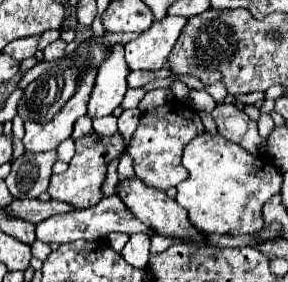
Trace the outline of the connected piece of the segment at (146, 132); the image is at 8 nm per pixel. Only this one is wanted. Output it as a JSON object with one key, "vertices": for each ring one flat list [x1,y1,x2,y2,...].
{"vertices":[[163,104,159,108,155,108,153,112,147,112,141,116,139,126,133,134,133,138,129,140,127,146,127,154,133,158,133,166,135,166,135,174,137,178,157,190,167,190,171,186,177,186,179,182,187,180,187,170,181,164,181,156,185,146,201,132,205,132,203,122,193,118,195,114,191,114,189,110,185,110,185,106,181,104]]}

